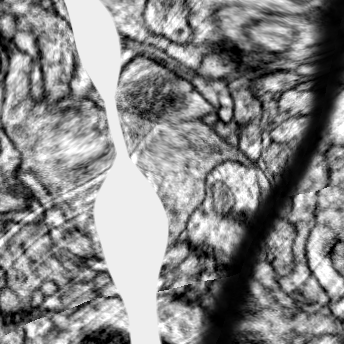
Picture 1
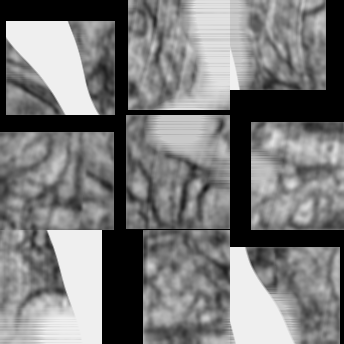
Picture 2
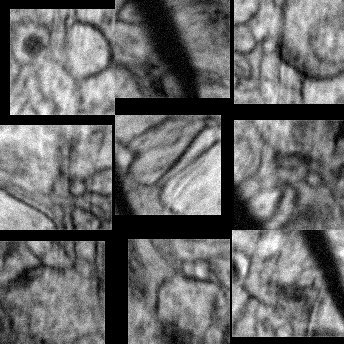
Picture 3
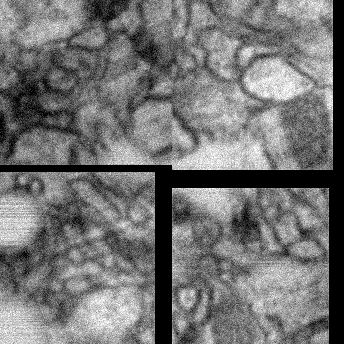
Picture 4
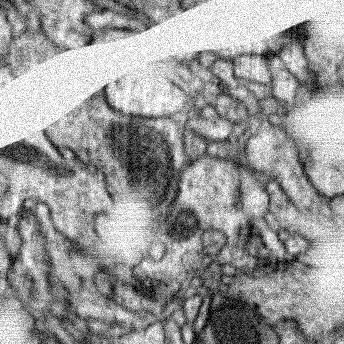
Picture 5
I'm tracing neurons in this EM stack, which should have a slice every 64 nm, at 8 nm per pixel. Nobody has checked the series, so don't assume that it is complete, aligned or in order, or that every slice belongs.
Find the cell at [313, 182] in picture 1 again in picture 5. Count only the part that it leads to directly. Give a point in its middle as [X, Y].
[343, 210]

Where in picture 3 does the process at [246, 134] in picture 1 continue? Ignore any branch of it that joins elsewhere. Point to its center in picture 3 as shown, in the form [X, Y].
[200, 270]

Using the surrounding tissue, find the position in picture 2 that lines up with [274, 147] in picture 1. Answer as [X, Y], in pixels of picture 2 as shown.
[251, 11]

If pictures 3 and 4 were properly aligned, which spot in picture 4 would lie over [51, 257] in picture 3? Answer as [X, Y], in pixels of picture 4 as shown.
[299, 246]

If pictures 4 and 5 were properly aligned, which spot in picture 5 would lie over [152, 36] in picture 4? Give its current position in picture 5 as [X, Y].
[317, 76]

